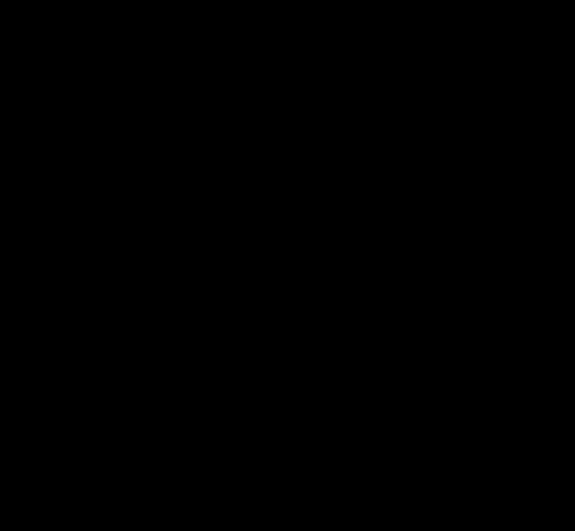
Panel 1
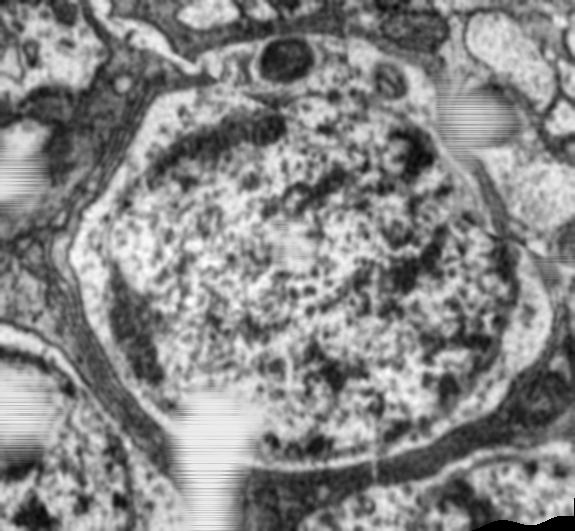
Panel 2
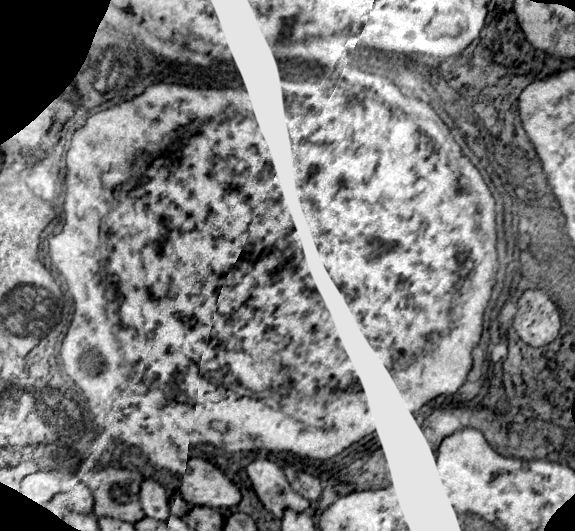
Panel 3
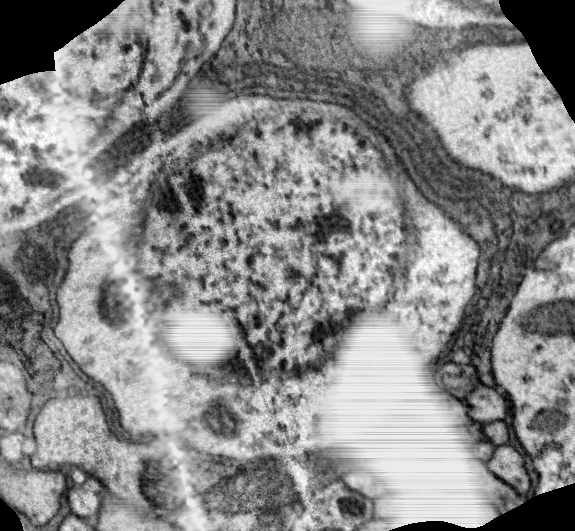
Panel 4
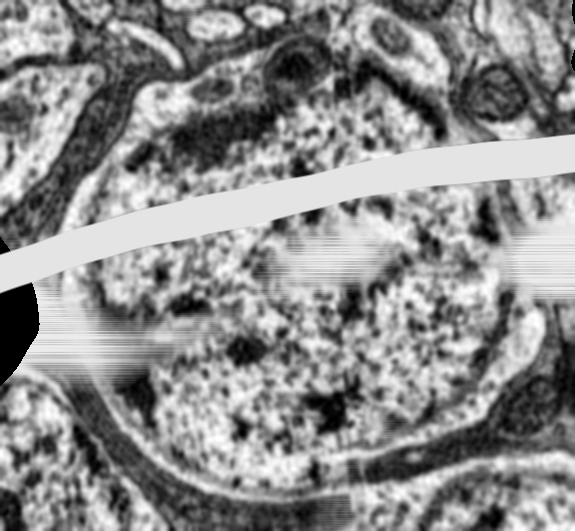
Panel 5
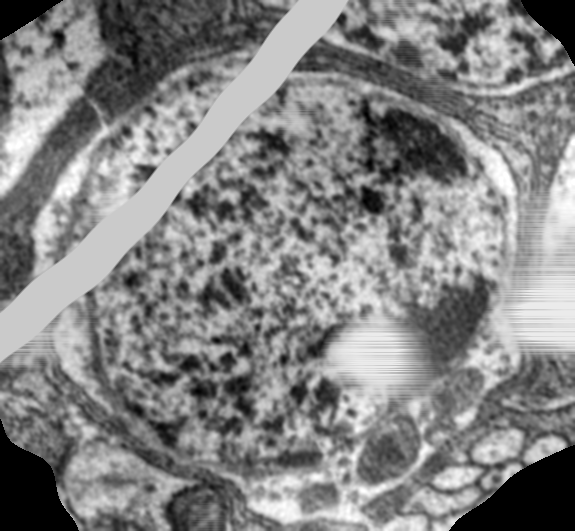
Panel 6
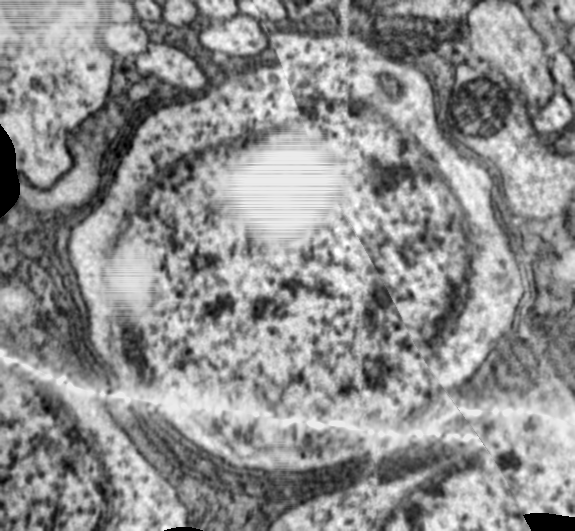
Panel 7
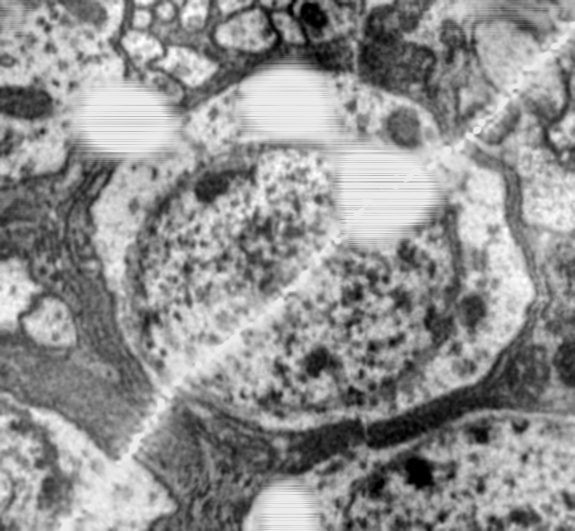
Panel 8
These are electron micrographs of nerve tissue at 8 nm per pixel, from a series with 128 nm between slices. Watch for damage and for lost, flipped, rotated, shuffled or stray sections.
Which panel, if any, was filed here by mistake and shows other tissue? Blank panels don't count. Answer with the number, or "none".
none

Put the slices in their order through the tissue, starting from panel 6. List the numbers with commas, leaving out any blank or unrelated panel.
6, 5, 2, 7, 3, 8, 4

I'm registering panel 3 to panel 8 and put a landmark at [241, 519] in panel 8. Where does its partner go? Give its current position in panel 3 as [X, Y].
[473, 45]

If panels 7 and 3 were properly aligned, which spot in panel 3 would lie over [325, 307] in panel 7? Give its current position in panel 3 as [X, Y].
[269, 209]

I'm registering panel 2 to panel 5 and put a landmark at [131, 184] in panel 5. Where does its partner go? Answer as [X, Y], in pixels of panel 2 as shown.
[147, 190]

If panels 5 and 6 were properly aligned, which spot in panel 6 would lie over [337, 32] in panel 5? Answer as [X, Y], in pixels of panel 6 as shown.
[350, 466]

